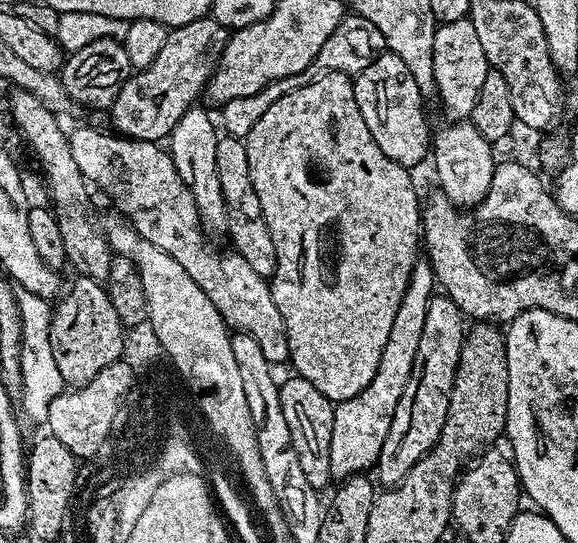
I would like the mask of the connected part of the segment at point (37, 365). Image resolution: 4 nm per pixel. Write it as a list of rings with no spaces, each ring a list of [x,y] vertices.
[[[19,291],[18,309],[20,310],[20,326],[22,327],[22,349],[20,350],[20,374],[22,375],[22,387],[20,395],[22,395],[22,404],[20,400],[20,408],[26,411],[26,416],[34,424],[40,426],[46,424],[48,418],[48,410],[52,406],[52,402],[64,390],[62,379],[60,378],[60,370],[56,367],[56,358],[52,354],[52,342],[50,341],[50,313],[52,304],[49,299],[37,297],[36,294]]]

